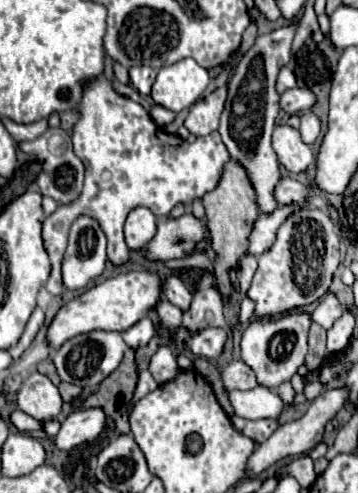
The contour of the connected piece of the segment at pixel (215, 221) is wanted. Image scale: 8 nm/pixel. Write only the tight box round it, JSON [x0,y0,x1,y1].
[203,158,259,300]

